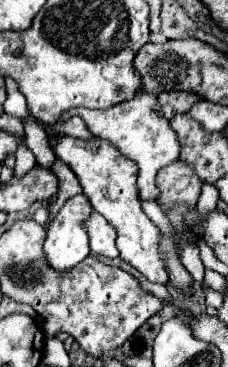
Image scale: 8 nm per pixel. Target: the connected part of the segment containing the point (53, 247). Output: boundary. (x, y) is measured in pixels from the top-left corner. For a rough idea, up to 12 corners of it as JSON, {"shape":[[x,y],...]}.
{"shape":[[70,197],[48,227],[48,265],[68,271],[88,257],[84,221],[94,207]]}

